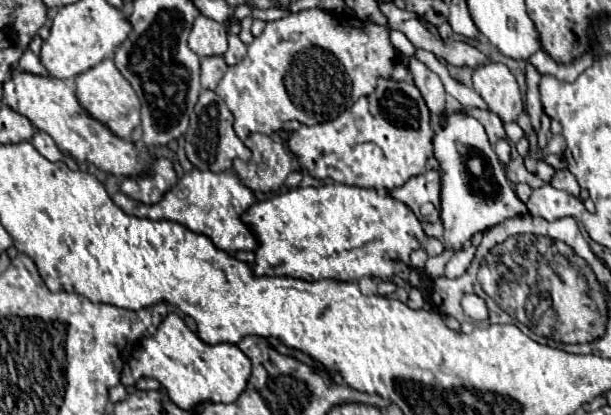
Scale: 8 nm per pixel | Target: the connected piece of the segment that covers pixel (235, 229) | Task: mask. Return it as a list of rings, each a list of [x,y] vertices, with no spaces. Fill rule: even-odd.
[[[191,169],[181,177],[181,181],[171,187],[159,203],[145,205],[141,201],[129,199],[123,193],[115,193],[113,201],[127,213],[135,217],[147,217],[147,219],[169,219],[185,225],[187,229],[207,235],[219,249],[227,253],[235,251],[255,251],[257,249],[257,239],[251,233],[251,229],[239,219],[245,209],[249,209],[255,203],[255,195],[251,189],[247,189],[239,179],[235,185],[235,175],[233,171],[225,173],[211,173],[211,171],[199,171]]]

